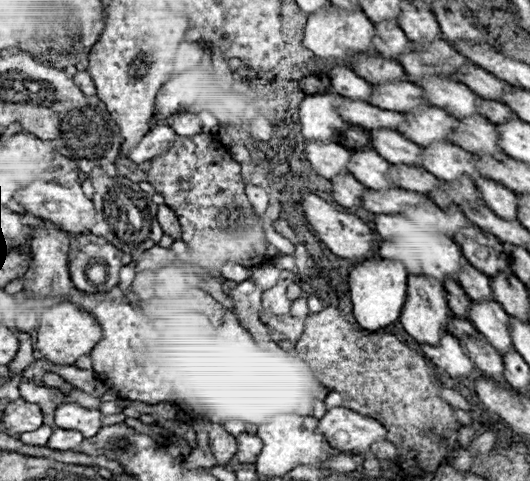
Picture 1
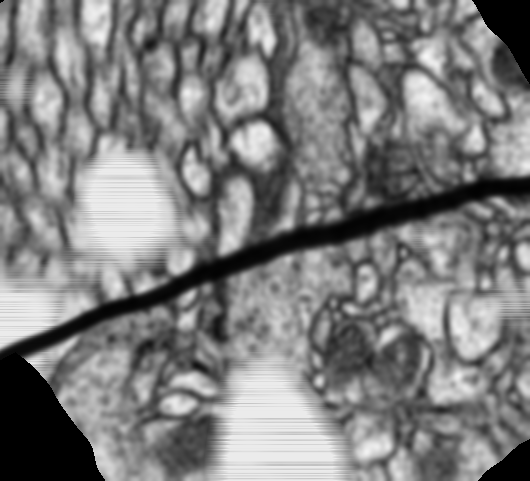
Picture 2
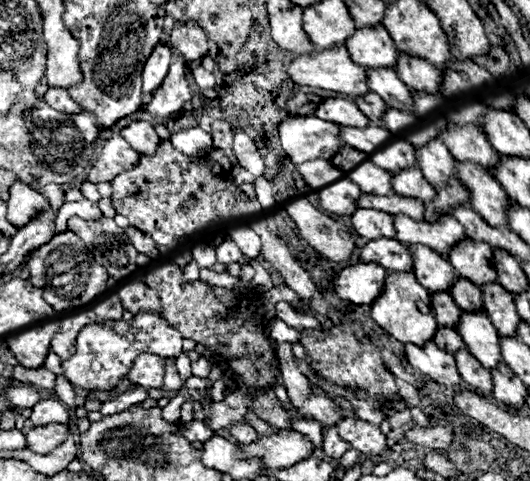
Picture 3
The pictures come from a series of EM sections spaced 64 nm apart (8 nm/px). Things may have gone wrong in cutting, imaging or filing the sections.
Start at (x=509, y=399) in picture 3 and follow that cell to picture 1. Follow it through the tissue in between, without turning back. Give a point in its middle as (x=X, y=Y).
(x=515, y=371)

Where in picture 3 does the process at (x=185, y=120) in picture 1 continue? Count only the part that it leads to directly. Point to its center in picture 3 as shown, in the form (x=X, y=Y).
(x=141, y=136)

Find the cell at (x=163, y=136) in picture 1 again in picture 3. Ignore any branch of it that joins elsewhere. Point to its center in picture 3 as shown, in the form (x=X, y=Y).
(x=119, y=155)

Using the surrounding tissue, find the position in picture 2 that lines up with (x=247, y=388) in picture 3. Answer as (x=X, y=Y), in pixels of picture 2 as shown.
(x=403, y=162)

